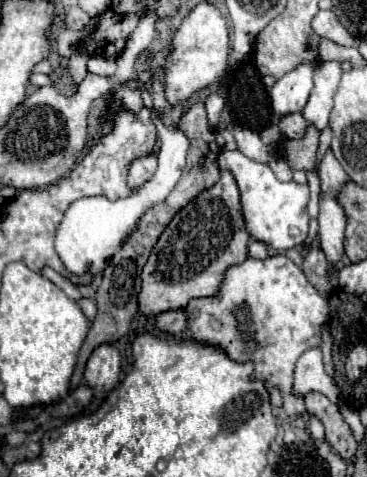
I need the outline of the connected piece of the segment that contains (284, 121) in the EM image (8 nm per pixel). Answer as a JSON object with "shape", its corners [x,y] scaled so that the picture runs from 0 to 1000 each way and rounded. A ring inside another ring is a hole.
{"shape":[[[817,235],[779,239],[757,252],[757,268],[768,273],[768,281],[779,289],[817,289],[817,281],[828,281],[834,264],[839,264],[839,252],[828,252],[828,243]]]}

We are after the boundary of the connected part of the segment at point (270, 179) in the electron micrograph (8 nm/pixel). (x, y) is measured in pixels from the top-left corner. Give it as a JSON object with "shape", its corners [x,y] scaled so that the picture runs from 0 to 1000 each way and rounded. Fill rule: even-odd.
{"shape":[[[605,319],[594,331],[605,356],[621,356],[654,398],[654,432],[670,486],[752,524],[790,524],[828,507],[839,491],[839,390],[807,382],[763,382],[752,377],[741,352],[730,344],[708,344],[676,335],[659,319]]]}

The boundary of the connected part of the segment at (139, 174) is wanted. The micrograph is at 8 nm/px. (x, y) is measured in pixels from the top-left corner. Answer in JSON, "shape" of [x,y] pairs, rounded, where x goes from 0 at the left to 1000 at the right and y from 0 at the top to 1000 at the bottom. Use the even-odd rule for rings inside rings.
{"shape":[[[409,323],[409,327],[387,327],[387,331],[371,331],[360,344],[354,344],[354,361],[349,361],[349,390],[360,398],[381,394],[392,382],[403,382],[403,373],[414,373],[420,356],[425,356],[425,327]]]}

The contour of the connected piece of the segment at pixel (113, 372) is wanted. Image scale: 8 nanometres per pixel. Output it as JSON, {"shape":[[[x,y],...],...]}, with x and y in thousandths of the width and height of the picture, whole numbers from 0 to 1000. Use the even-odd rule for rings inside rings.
{"shape":[[[283,721],[267,725],[240,759],[234,759],[234,776],[229,776],[229,792],[234,805],[256,818],[283,818],[300,822],[322,801],[327,801],[327,742],[311,725]]]}

